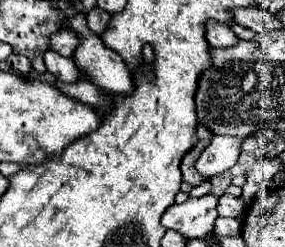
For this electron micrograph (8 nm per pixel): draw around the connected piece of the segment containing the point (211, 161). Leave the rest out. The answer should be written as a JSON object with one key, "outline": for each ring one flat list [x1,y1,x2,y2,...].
{"outline":[[217,135,211,139,211,145,201,153,199,161,195,163,197,171,211,179,227,169,231,169,237,163,237,157,241,153,243,137,231,137,231,135]]}

